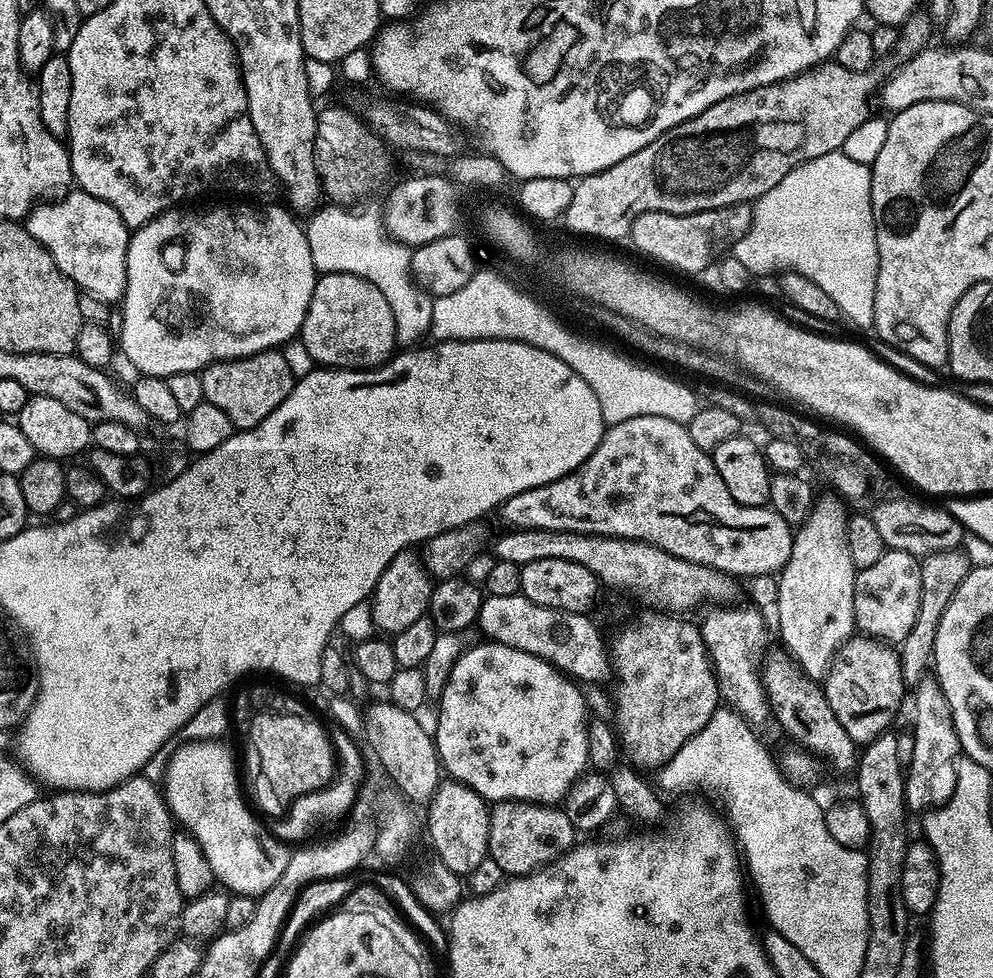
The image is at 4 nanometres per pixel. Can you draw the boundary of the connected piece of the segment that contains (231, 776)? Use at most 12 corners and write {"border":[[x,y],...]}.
{"border":[[223,739],[168,760],[162,795],[229,893],[259,898],[290,848],[256,821]]}

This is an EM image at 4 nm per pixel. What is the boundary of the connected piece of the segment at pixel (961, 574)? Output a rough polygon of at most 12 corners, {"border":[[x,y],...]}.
{"border":[[963,547],[920,560],[922,598],[898,645],[905,685],[924,678],[938,622],[974,567]]}

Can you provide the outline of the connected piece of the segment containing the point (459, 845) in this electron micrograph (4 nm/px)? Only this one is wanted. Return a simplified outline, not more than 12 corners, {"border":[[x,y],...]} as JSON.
{"border":[[449,779],[427,801],[428,836],[450,870],[488,854],[489,805]]}

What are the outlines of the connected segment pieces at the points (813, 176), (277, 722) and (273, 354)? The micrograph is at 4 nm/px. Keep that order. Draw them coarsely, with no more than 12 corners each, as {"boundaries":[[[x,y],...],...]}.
{"boundaries":[[[842,151],[772,190],[784,264],[874,318],[872,169]],[[257,711],[276,792],[293,801],[332,783],[337,755],[308,716]],[[278,350],[218,360],[202,394],[237,429],[258,426],[294,377]]]}

